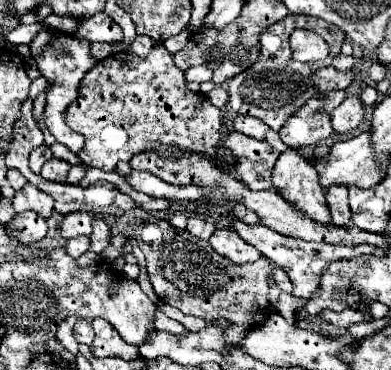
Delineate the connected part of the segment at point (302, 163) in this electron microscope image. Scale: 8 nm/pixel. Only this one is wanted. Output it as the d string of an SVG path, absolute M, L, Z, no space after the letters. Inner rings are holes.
M295 149L283 151L275 163L271 183L285 201L309 219L321 225L333 225L325 193L319 189L319 175L311 169L311 165L307 165L305 155Z

